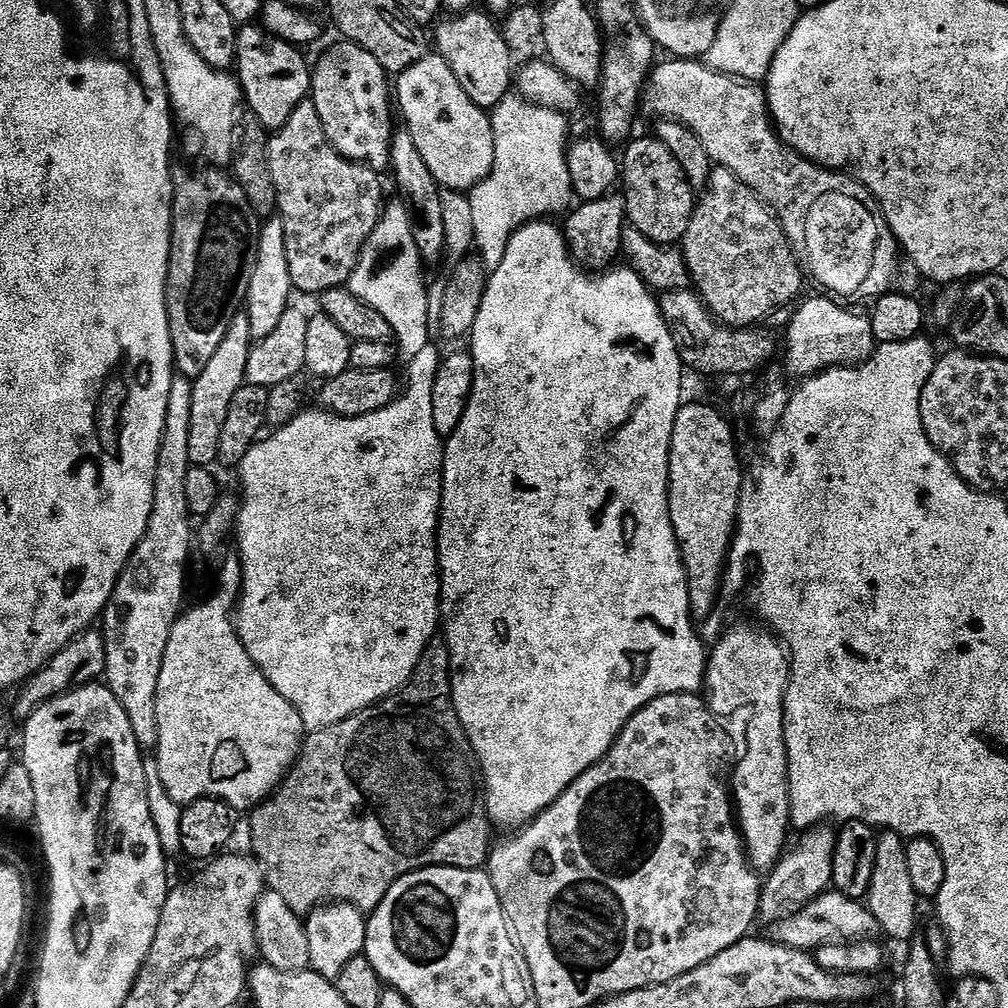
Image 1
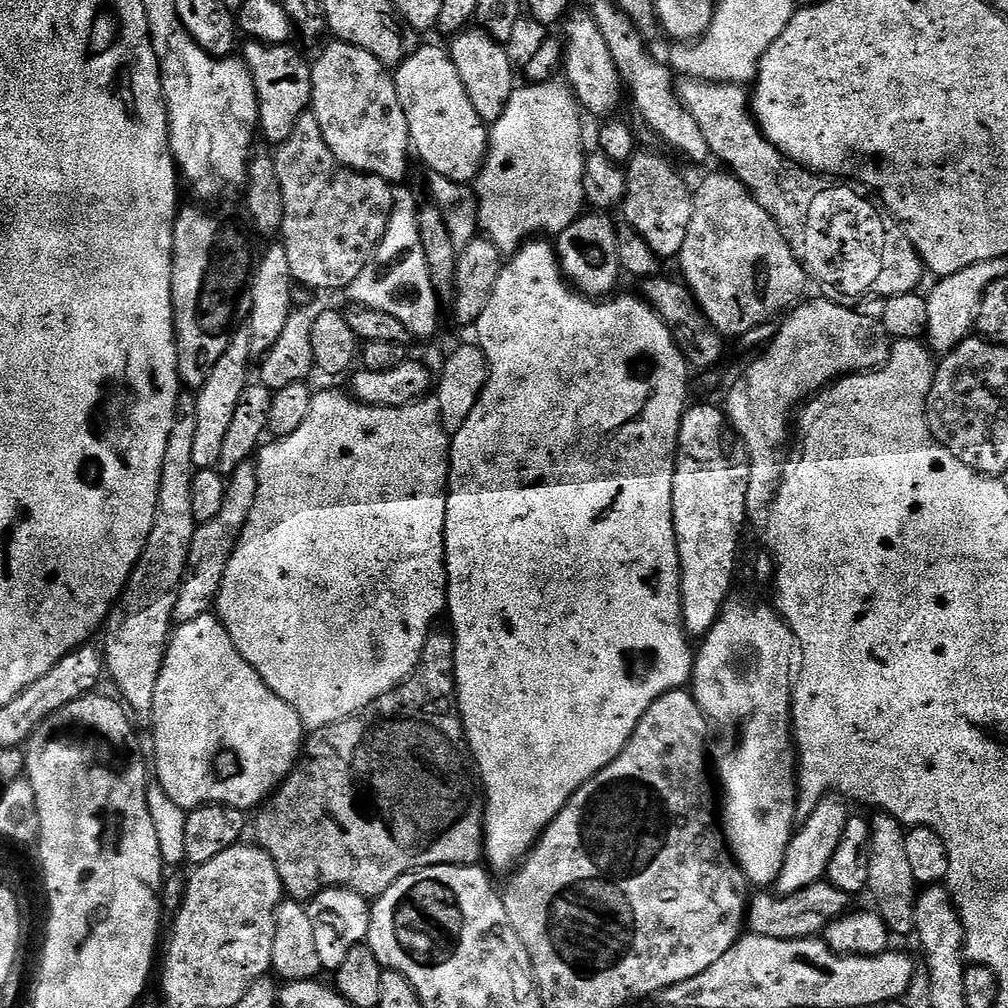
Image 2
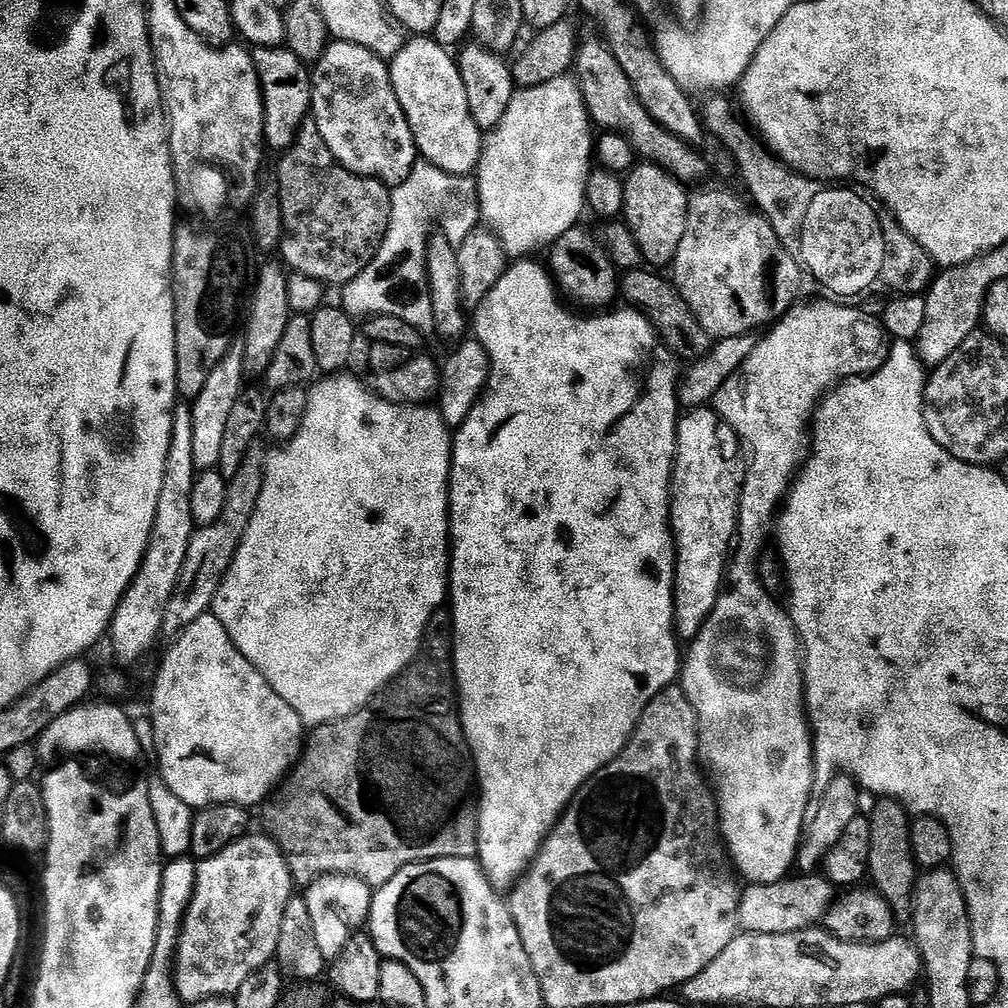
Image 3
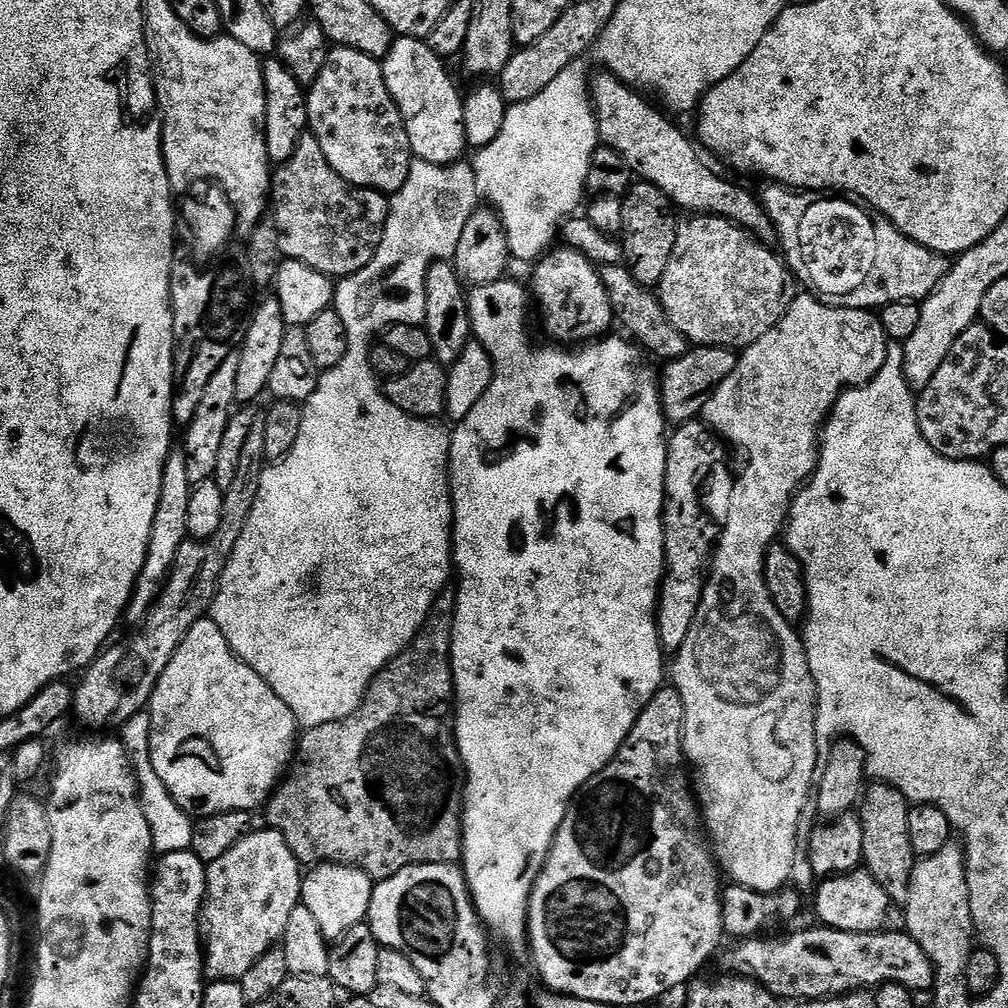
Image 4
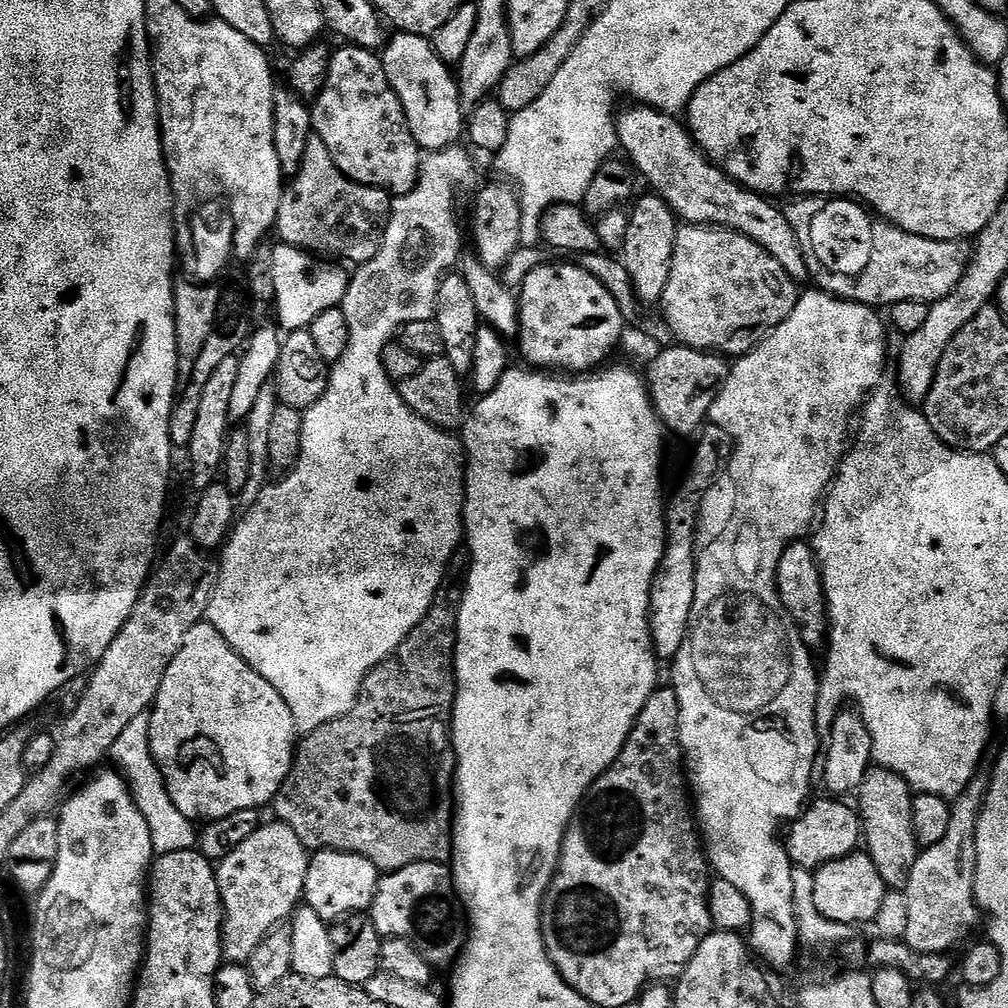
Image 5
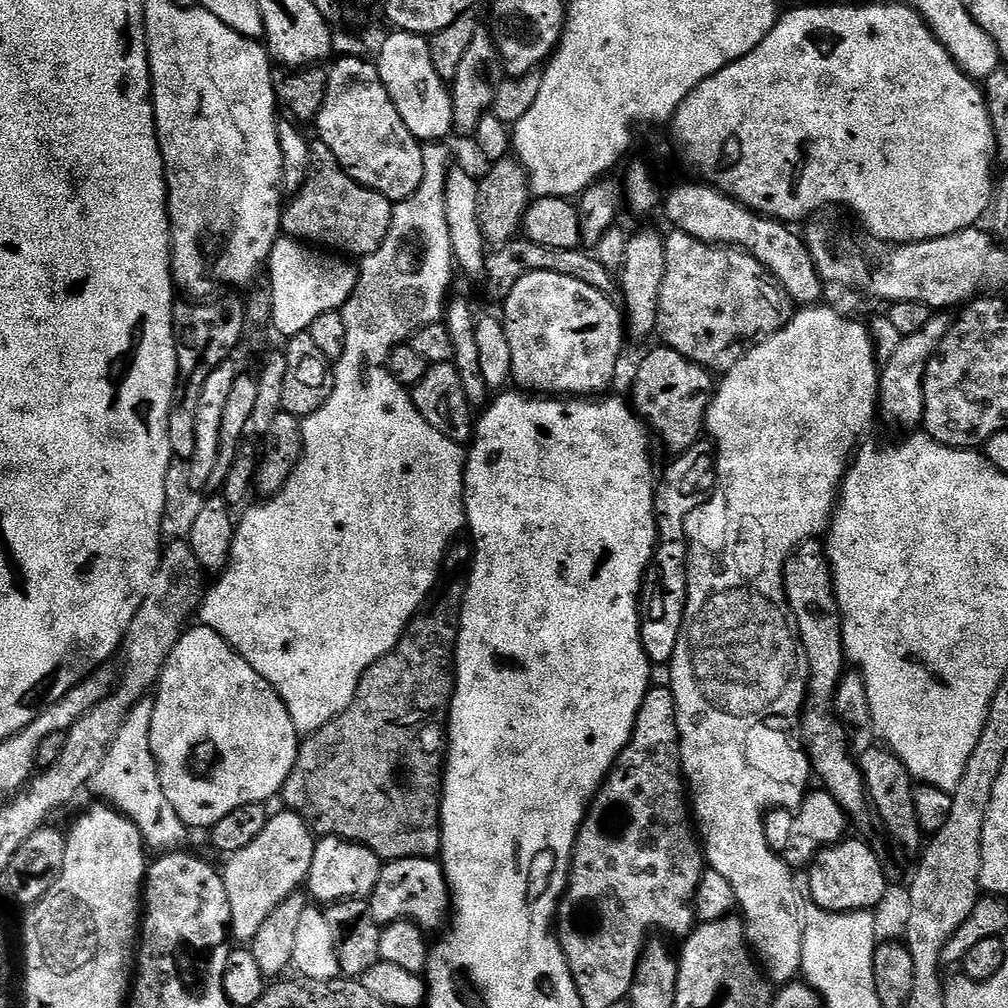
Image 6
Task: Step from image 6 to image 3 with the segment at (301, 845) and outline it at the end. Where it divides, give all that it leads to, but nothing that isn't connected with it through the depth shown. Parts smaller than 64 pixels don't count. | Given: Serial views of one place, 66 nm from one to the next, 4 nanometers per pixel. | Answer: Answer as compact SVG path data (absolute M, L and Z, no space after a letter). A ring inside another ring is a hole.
M246 834L241 840L235 840L230 846L226 846L226 850L222 850L218 854L214 854L208 860L201 860L196 866L196 890L194 898L188 912L184 916L184 929L180 932L180 947L176 951L174 961L174 979L176 981L176 990L179 992L181 999L186 1002L194 1000L205 1000L211 996L226 996L229 998L235 997L235 994L242 982L246 978L250 978L254 973L265 967L267 964L273 963L276 960L276 951L278 950L278 938L282 934L282 918L288 903L294 898L294 881L292 872L288 868L286 858L282 854L282 850L277 846L276 841L267 834L261 836L252 836Z

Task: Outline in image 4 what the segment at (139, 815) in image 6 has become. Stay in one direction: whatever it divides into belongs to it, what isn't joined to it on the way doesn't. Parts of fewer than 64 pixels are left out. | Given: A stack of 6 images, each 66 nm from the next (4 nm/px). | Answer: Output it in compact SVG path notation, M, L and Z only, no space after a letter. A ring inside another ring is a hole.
M147 711L134 714L122 726L122 743L124 751L128 753L133 768L136 770L136 778L140 782L140 801L144 807L146 818L150 822L152 831L152 851L153 853L165 856L175 852L187 852L192 846L192 826L193 817L174 802L170 790L162 783L162 778L158 778L158 770L154 770L152 759L150 758L150 722L151 715Z

